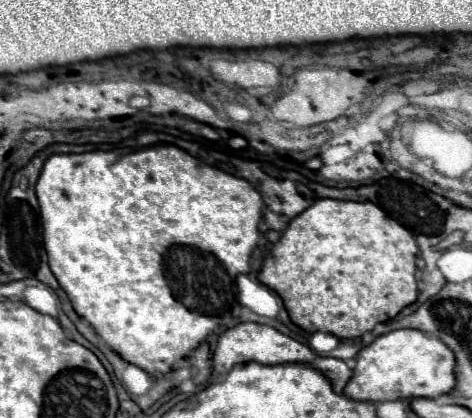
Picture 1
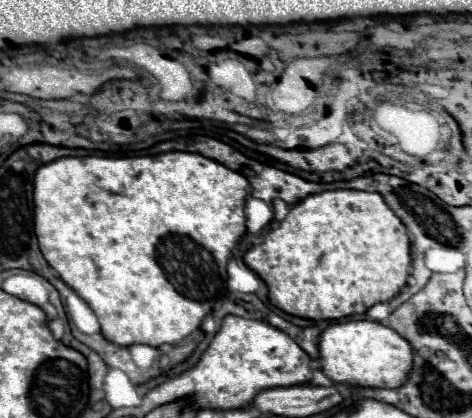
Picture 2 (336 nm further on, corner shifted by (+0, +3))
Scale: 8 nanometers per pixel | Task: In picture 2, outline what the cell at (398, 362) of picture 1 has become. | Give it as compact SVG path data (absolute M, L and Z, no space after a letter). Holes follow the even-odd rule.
M346 321L330 325L320 337L322 371L332 383L358 387L400 387L412 371L412 345L390 327L376 321Z

